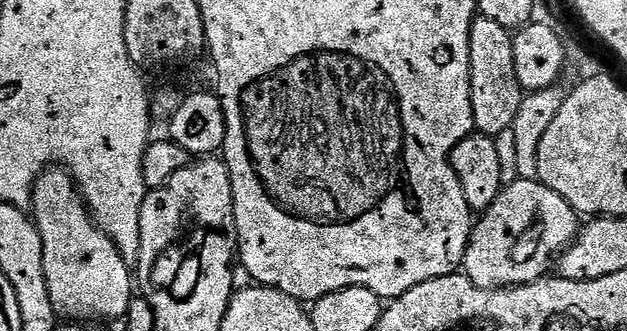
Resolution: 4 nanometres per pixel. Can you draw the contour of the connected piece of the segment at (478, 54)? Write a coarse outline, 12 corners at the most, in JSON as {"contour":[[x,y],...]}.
{"contour":[[477,16],[470,27],[475,132],[500,139],[526,90],[513,34]]}

